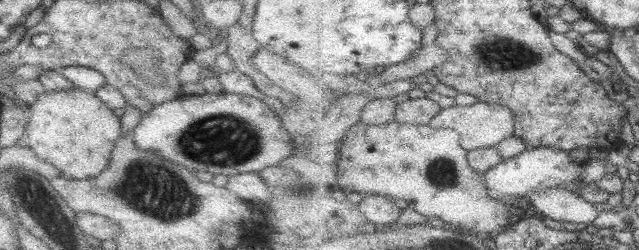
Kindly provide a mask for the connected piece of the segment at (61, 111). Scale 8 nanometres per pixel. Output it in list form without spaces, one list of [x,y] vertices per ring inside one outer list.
[[[77,87],[68,90],[38,92],[28,105],[24,127],[25,146],[40,160],[56,166],[70,178],[88,178],[100,174],[110,160],[120,131],[120,121],[97,96]]]

